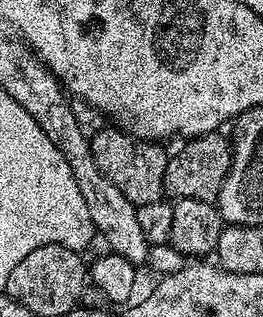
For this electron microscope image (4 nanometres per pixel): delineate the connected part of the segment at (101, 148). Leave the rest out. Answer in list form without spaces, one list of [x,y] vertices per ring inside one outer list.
[[[118,126],[110,127],[100,132],[92,131],[89,136],[97,170],[101,170],[101,174],[105,174],[105,178],[109,178],[109,182],[113,182],[113,186],[117,186],[117,190],[121,190],[121,194],[125,194],[125,198],[129,198],[133,205],[164,199],[165,170],[169,159],[169,152],[163,149],[164,145],[154,140],[140,140]]]

